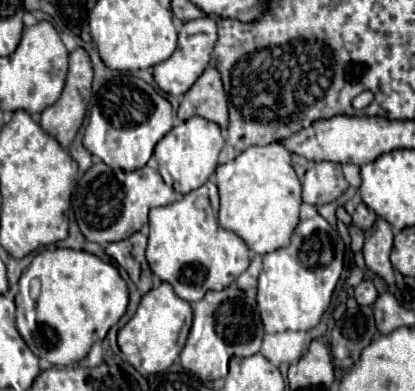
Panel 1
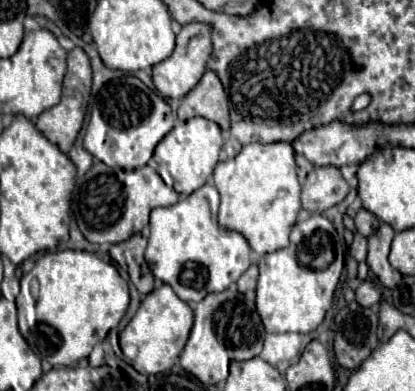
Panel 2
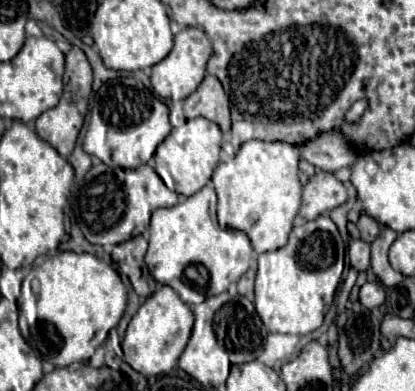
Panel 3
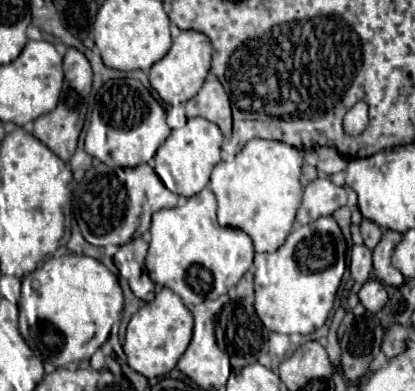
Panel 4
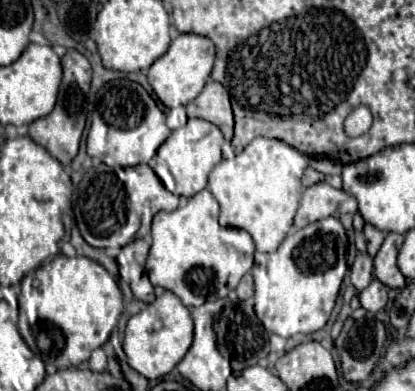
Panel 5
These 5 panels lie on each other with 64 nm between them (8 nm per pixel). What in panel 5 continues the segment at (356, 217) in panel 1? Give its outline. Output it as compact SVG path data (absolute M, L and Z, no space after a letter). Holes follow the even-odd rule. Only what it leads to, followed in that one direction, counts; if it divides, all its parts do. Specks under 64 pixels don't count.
M364 224L364 238L366 238L366 250L368 250L368 254L376 256L380 244L384 242L384 232L380 232L372 224Z

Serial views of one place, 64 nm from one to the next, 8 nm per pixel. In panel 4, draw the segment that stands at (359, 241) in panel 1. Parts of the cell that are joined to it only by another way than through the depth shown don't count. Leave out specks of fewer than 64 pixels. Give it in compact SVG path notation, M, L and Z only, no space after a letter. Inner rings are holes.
M352 246L350 272L356 282L366 282L372 272L372 252L366 246Z

